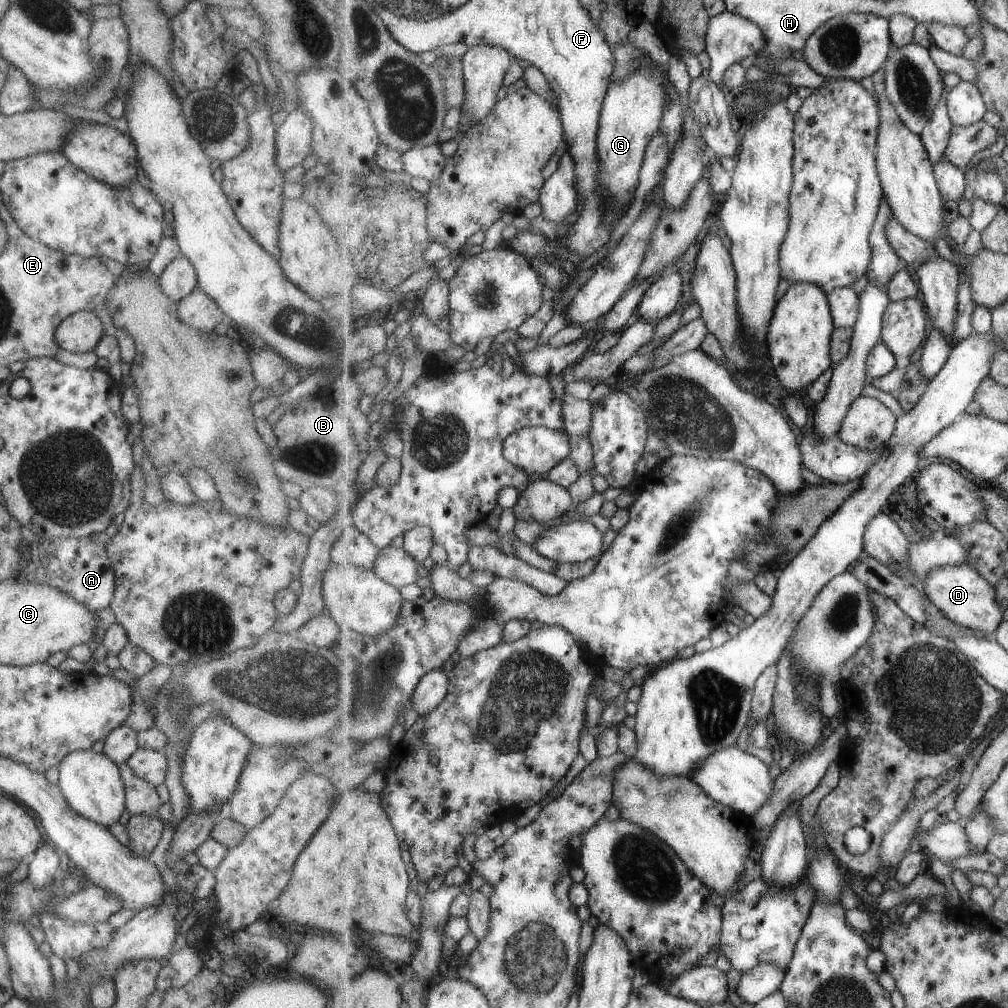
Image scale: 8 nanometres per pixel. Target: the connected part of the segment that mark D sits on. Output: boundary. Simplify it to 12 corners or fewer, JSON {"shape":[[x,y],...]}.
{"shape":[[971,564],[934,569],[926,596],[952,622],[991,635],[1006,607]]}

